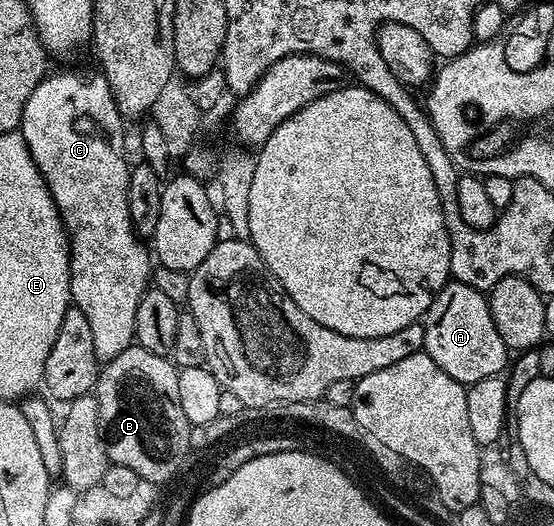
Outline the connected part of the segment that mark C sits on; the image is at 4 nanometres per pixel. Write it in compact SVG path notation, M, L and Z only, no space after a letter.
M68 69L65 73L49 72L38 83L38 87L34 87L34 95L30 95L30 99L26 99L26 107L22 111L22 119L20 120L19 133L24 137L26 147L30 151L30 155L34 159L34 163L38 167L38 171L43 175L45 183L48 185L50 195L54 199L54 203L60 212L60 218L64 224L64 228L68 230L68 239L70 242L70 291L72 292L71 304L82 311L82 315L86 315L86 320L90 323L90 332L94 338L94 355L102 362L107 363L110 359L114 359L118 355L122 355L122 351L126 351L126 347L130 347L136 341L136 320L138 319L138 307L145 289L149 288L150 278L154 272L154 261L150 256L145 242L138 236L132 226L130 219L130 211L126 203L126 187L128 186L128 170L130 162L124 158L124 141L120 138L120 132L123 131L125 122L120 116L118 107L114 103L114 95L110 91L110 83L106 83L103 73L93 71L93 73L75 73L74 70Z

